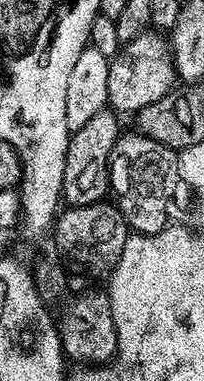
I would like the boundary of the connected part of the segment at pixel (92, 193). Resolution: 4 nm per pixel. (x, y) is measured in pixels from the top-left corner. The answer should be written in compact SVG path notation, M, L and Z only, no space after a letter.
M107 107L91 119L91 123L72 130L69 145L65 147L66 167L63 168L63 187L61 196L69 207L78 205L95 205L106 200L105 192L111 189L111 162L113 148L119 136L117 130L118 114Z

